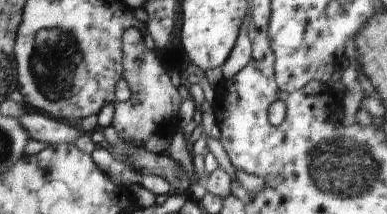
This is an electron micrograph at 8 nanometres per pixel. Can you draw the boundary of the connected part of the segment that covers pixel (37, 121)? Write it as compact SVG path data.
M23 113L17 119L27 131L27 135L35 141L43 141L49 145L62 143L75 143L79 137L79 131L59 119L55 119L46 113Z

